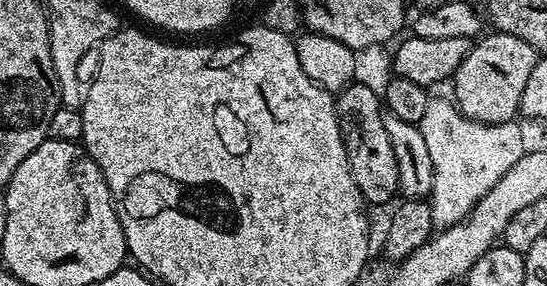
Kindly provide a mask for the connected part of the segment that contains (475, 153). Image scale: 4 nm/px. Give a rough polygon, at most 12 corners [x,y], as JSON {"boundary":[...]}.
{"boundary":[[431,98],[432,226],[468,217],[526,153],[517,120]]}

